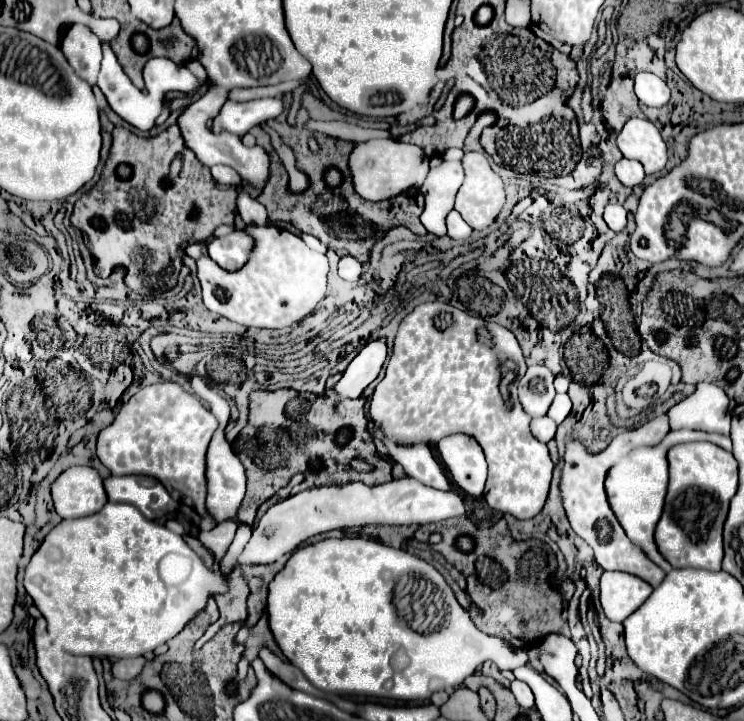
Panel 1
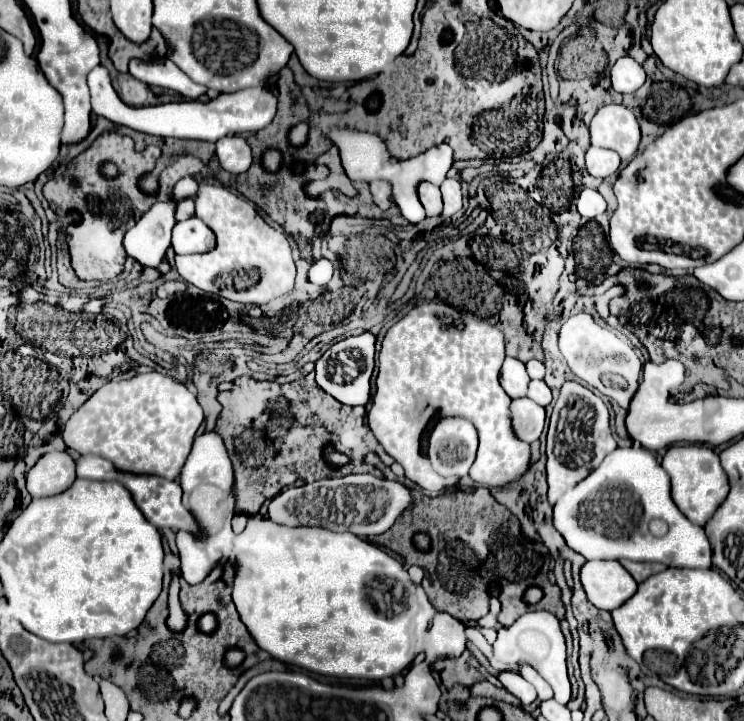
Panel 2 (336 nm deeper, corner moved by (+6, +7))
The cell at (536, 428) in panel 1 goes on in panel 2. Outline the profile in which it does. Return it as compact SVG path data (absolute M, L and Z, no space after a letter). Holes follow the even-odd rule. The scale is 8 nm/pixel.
M527 397L515 399L511 403L511 419L517 437L521 437L527 443L533 443L535 439L539 439L543 431L545 409Z

